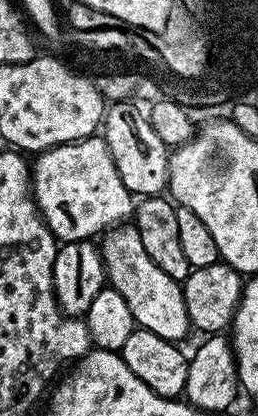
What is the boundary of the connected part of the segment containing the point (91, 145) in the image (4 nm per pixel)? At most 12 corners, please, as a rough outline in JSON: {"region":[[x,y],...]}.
{"region":[[103,137],[37,153],[32,194],[57,243],[133,217]]}

